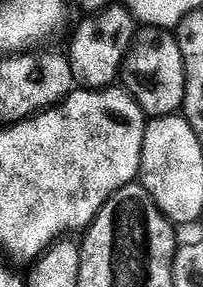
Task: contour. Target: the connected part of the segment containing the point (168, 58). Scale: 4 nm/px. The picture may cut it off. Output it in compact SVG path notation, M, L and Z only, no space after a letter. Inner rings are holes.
M152 26L138 31L132 48L125 56L120 79L129 93L141 103L146 117L180 113L185 107L185 59L176 35L172 31Z

